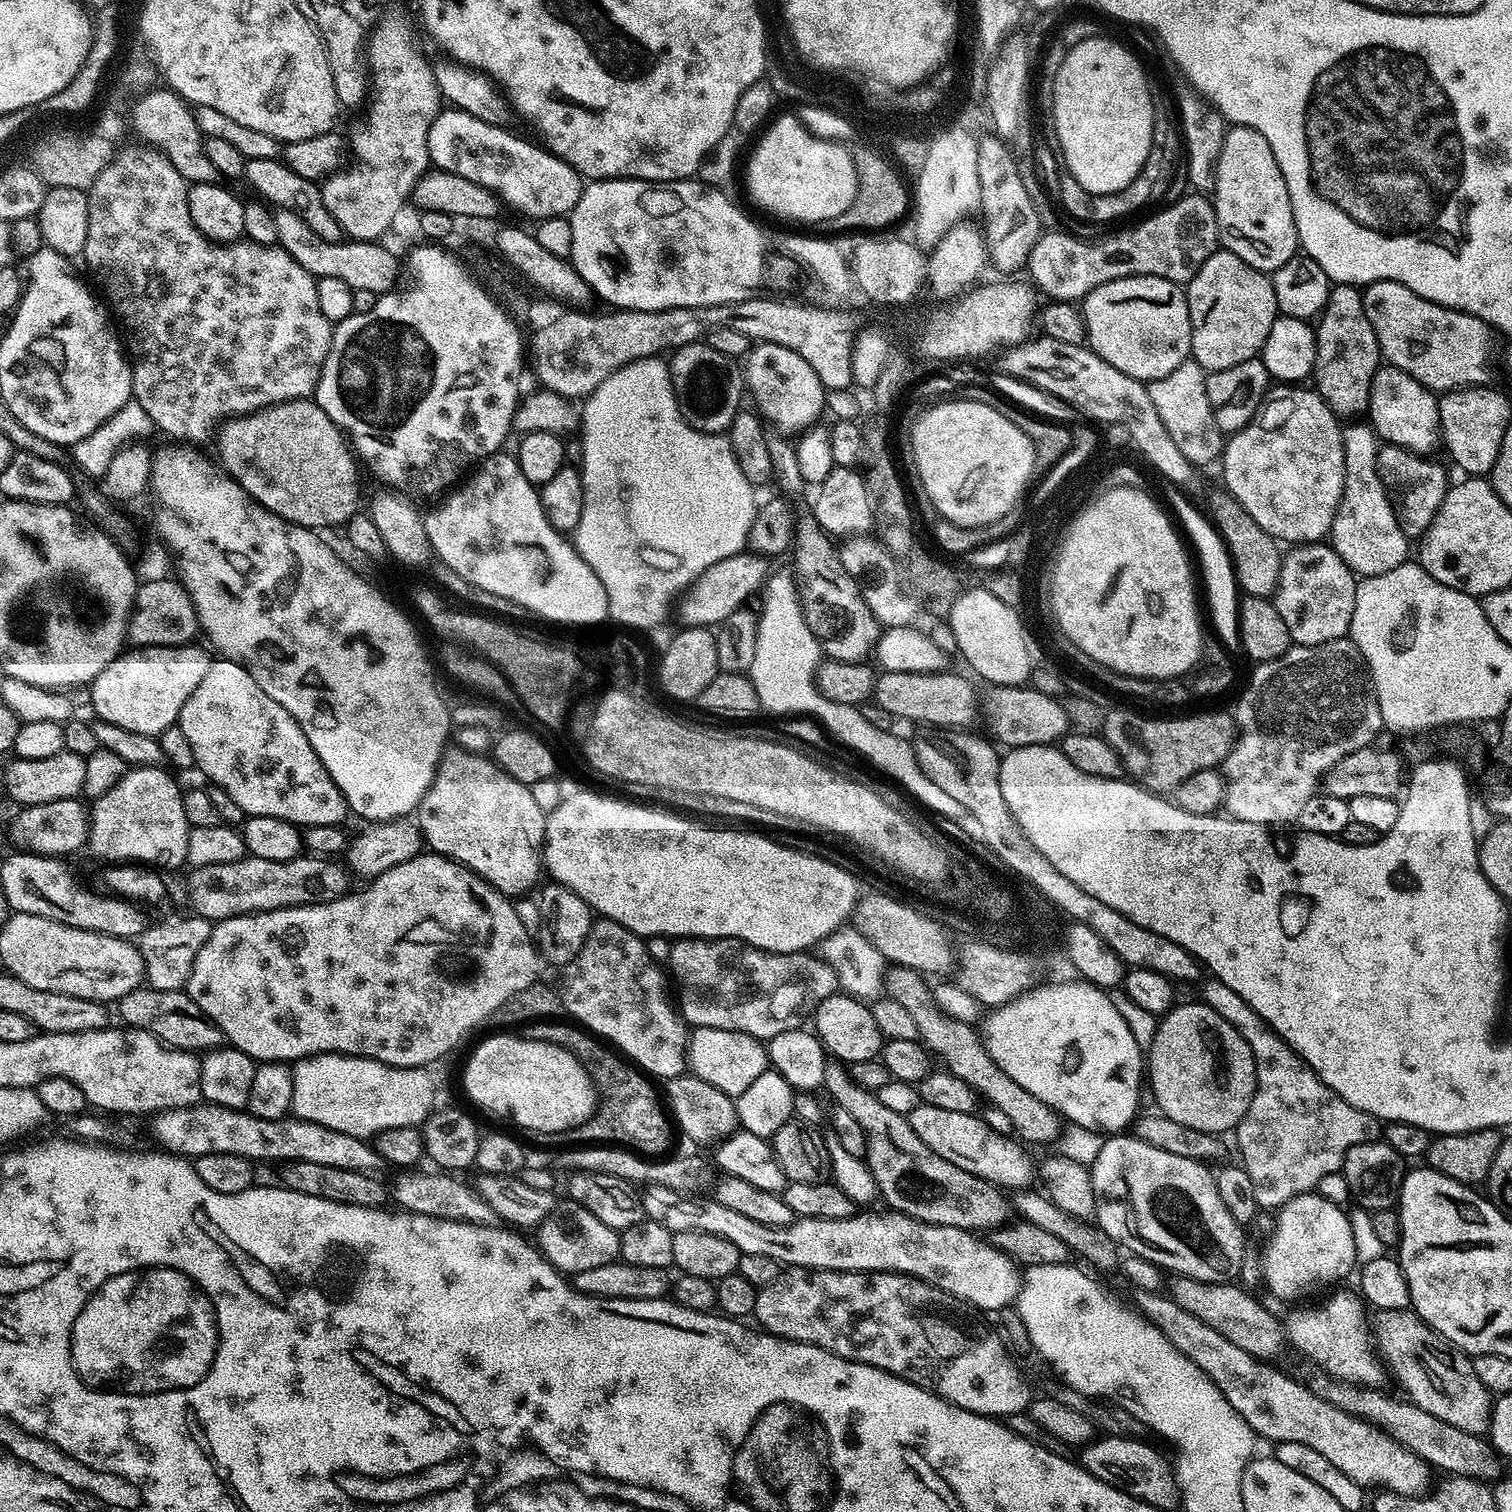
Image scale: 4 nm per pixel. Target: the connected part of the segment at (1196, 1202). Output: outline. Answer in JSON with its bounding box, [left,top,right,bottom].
[1090,1134,1245,1284]

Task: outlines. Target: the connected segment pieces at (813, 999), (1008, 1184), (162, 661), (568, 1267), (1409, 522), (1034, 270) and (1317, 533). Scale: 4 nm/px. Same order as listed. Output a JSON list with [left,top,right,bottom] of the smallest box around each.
[[666,936,841,1042],[908,1102,1036,1192],[90,642,213,737],[535,1202,620,1274],[1376,444,1448,538],[1026,192,1219,302],[1223,386,1344,544]]

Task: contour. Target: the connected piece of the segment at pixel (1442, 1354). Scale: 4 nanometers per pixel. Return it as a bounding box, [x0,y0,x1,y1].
[1374,1307,1494,1436]

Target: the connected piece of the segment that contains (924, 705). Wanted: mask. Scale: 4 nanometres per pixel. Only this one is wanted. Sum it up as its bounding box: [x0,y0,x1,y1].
[874,670,978,730]

